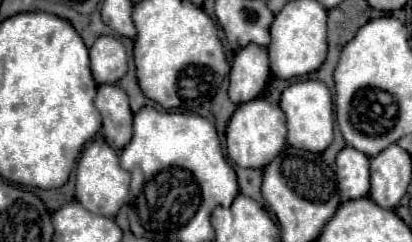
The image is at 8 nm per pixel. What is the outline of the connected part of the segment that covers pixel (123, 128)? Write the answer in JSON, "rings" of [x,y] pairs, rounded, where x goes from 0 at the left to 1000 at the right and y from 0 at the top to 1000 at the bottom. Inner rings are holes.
{"rings":[[[240,355],[231,397],[231,438],[250,479],[245,554],[260,595],[279,620],[294,620],[318,579],[318,496],[323,463],[313,446],[308,388],[279,355]]]}

